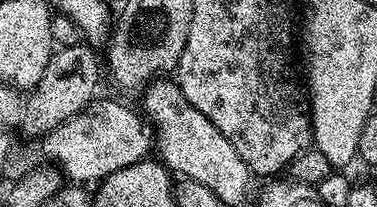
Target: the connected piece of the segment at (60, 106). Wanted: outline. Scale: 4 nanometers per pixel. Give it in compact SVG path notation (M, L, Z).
M88 43L80 45L62 45L51 55L47 67L43 70L43 79L25 97L25 114L19 126L29 139L40 139L55 127L67 123L71 115L87 108L98 96L97 84L103 81L103 69L97 66L94 46Z

